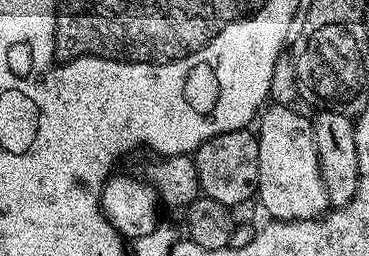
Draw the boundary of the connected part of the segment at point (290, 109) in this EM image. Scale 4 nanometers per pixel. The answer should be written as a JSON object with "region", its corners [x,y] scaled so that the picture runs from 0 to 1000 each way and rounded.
{"region":[[[740,398],[699,453],[699,723],[694,762],[715,824],[762,871],[870,852],[892,820],[889,742],[873,707],[862,582],[851,566],[846,465],[810,449],[791,410]]]}

